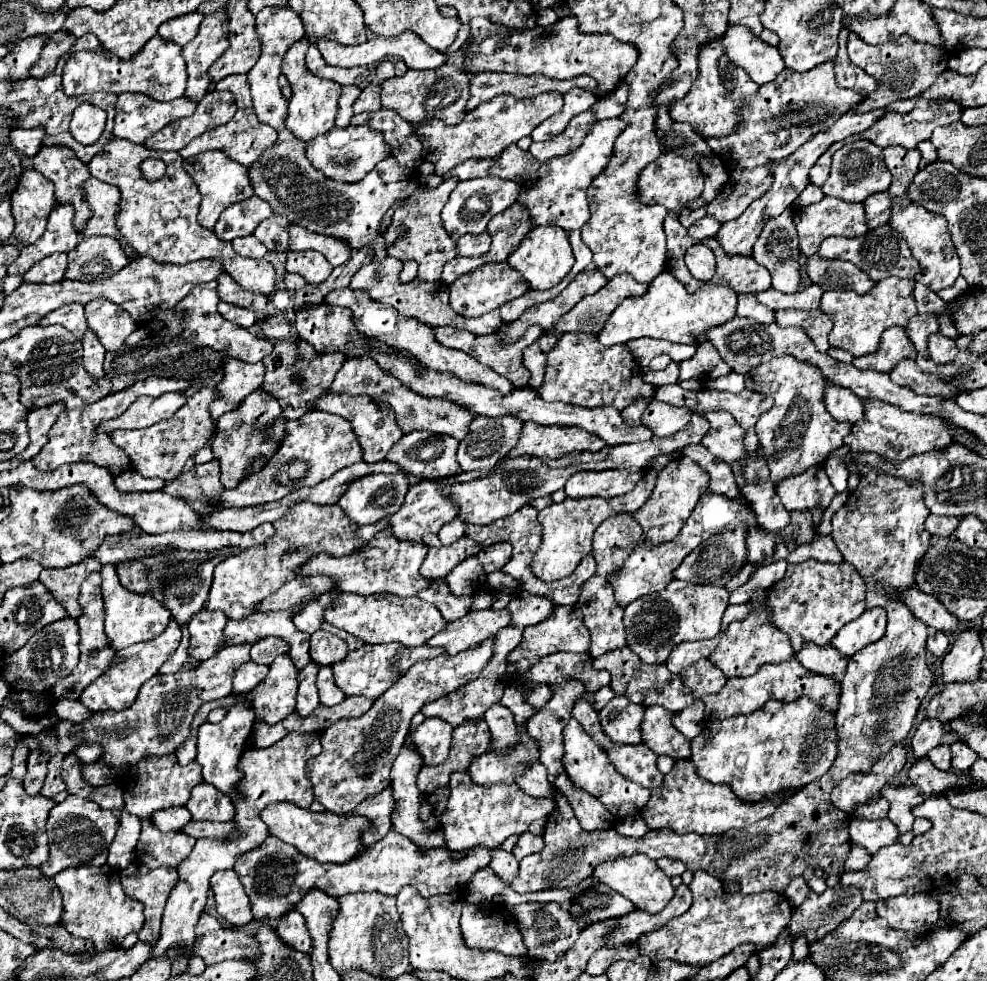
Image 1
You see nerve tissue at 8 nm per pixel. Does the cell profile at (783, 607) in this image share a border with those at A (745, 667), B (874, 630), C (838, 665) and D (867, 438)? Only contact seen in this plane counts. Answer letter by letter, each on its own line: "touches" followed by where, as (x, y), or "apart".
A: touches (776, 625)
B: touches (844, 625)
C: touches (812, 642)
D: apart

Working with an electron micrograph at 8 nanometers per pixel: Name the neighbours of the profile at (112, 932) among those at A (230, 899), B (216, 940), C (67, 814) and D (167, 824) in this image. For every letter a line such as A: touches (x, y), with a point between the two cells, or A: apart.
A: apart
B: apart
C: touches (77, 866)
D: apart

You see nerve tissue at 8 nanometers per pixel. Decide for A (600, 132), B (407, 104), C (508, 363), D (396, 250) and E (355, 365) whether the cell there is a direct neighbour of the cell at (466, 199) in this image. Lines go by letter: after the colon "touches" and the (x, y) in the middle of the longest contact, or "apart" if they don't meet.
A: touches (519, 193)
B: apart
C: apart
D: touches (442, 211)
E: apart

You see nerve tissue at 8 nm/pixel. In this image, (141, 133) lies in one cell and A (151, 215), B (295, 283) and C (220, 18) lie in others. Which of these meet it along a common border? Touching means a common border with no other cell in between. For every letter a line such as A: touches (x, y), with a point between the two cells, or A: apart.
A: touches (128, 140)
B: apart
C: touches (189, 99)

